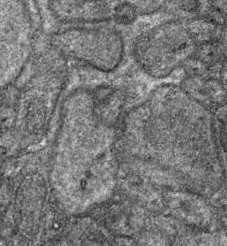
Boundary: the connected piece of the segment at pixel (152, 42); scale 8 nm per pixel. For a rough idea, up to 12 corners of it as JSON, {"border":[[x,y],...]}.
{"border":[[180,20],[138,38],[135,55],[154,77],[195,56]]}

